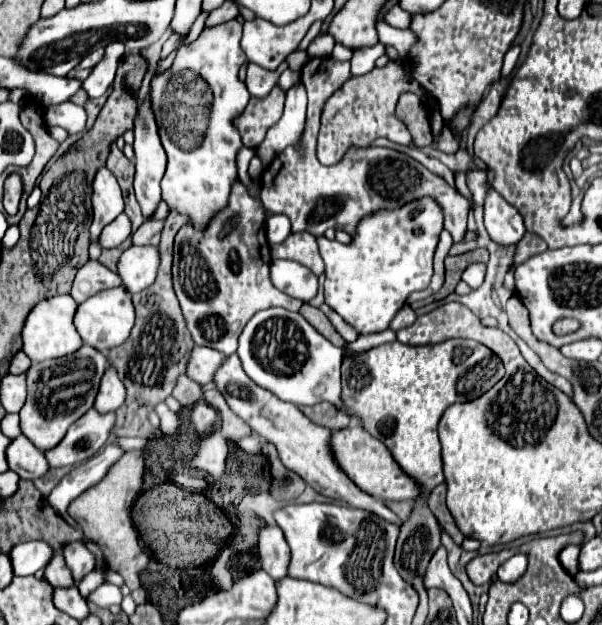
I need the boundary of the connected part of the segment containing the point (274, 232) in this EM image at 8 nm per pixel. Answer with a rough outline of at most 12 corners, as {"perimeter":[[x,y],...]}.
{"perimeter":[[275,214],[265,222],[271,244],[281,244],[291,234],[287,216]]}

